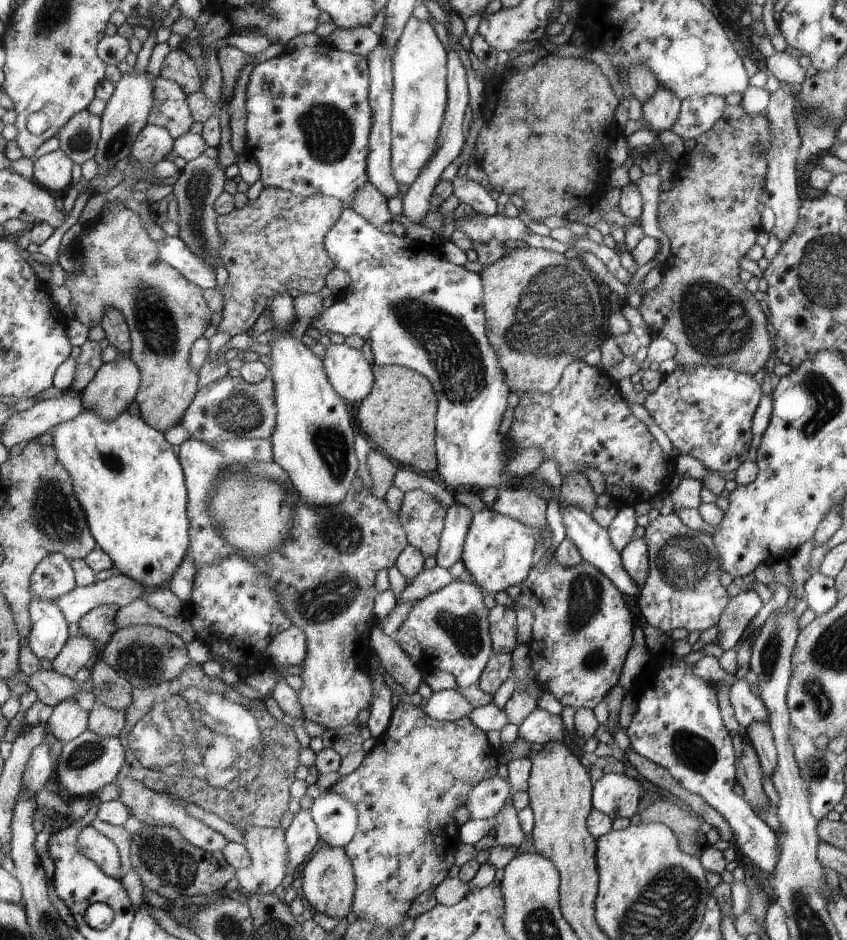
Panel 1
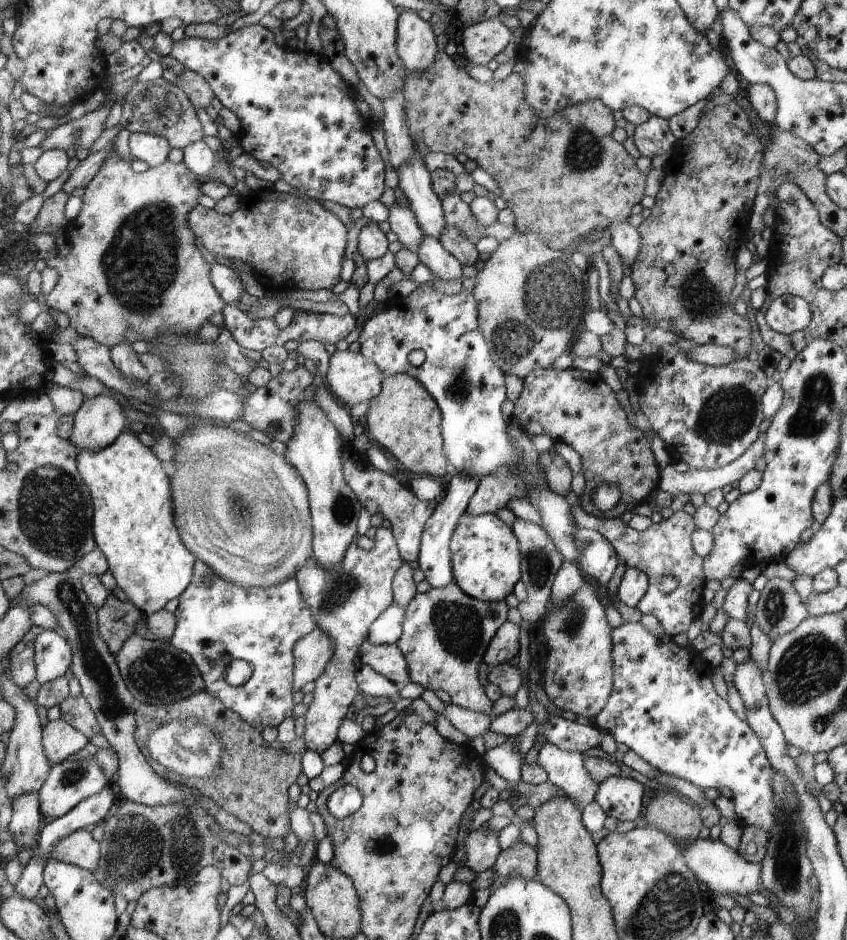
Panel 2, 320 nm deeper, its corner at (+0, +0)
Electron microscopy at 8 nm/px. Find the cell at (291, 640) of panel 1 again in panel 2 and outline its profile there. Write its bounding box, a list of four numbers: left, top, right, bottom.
[293,627,335,689]

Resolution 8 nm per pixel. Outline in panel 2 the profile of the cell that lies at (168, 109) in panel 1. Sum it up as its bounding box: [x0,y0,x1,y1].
[120,77,204,149]

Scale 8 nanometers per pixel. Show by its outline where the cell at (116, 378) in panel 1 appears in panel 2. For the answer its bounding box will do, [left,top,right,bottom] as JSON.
[69,396,126,452]

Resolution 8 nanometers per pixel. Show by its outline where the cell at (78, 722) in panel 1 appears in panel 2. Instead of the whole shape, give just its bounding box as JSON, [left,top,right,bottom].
[44,718,89,766]

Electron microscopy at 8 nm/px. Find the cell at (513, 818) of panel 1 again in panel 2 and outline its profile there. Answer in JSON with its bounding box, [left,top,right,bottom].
[492,839,537,880]

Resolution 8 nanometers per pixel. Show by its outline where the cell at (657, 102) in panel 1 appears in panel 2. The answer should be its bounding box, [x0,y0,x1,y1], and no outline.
[632,116,678,159]

